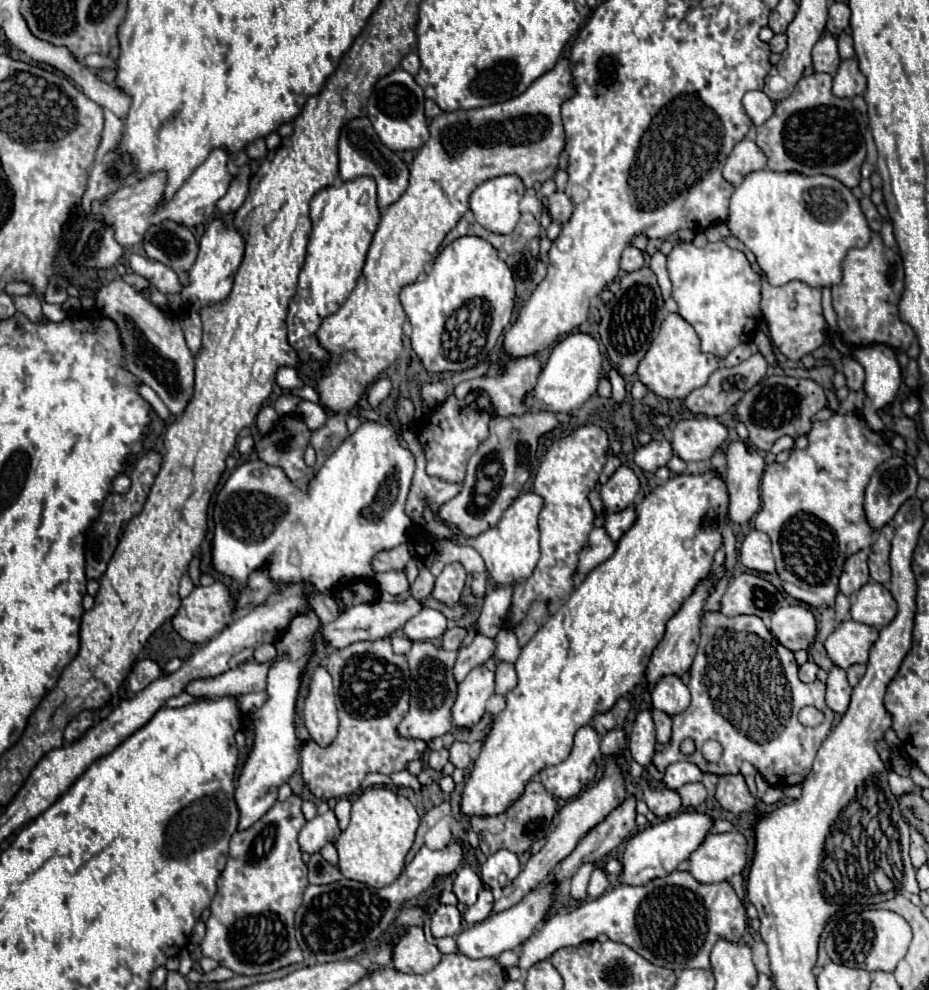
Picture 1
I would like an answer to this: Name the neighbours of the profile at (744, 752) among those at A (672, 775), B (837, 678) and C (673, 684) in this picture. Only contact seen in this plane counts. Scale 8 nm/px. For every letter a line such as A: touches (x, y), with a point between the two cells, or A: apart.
A: touches (685, 760)
B: touches (826, 703)
C: touches (689, 702)

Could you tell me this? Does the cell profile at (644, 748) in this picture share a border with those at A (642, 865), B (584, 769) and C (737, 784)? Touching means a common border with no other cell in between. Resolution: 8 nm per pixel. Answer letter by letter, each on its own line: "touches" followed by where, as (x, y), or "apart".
A: apart
B: apart
C: apart

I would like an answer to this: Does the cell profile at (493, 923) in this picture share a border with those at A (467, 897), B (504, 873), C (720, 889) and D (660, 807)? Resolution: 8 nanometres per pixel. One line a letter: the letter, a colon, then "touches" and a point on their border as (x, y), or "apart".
A: apart
B: apart
C: touches (536, 929)
D: apart

